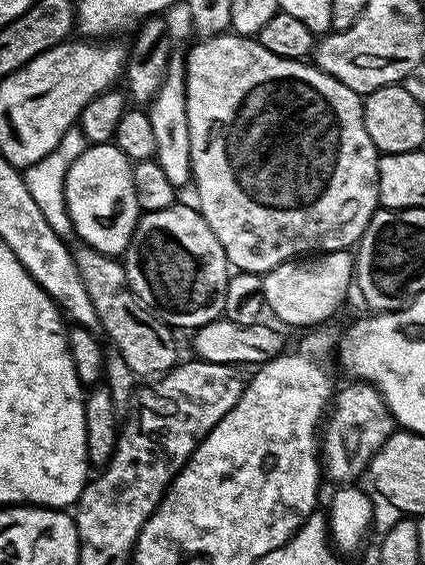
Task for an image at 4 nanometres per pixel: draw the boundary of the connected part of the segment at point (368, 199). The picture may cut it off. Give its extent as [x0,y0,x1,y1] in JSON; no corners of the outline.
[185,32,380,276]

